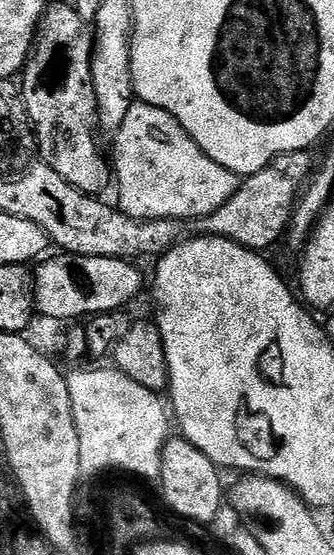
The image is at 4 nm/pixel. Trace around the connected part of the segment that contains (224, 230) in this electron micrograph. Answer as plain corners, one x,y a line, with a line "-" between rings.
308,150
290,152
247,177
226,206
218,206
214,214
198,221
199,231
210,236
224,236
253,250
265,250
278,243
280,235
289,231
293,211
314,171
312,154

